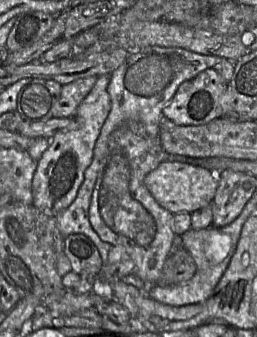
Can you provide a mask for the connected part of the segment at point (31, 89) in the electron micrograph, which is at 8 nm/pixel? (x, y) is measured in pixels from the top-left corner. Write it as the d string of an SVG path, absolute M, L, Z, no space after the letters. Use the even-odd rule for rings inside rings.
M33 77L18 95L18 111L28 121L45 121L53 116L62 85L53 79Z

